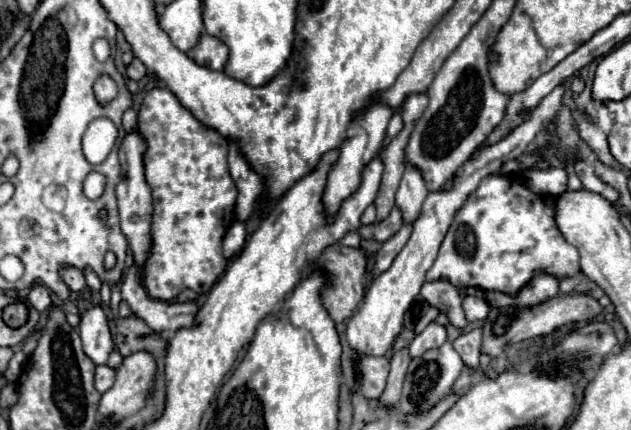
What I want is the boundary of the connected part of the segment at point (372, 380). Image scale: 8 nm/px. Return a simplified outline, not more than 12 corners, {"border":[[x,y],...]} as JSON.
{"border":[[362,356],[360,392],[378,400],[386,388],[390,360]]}

